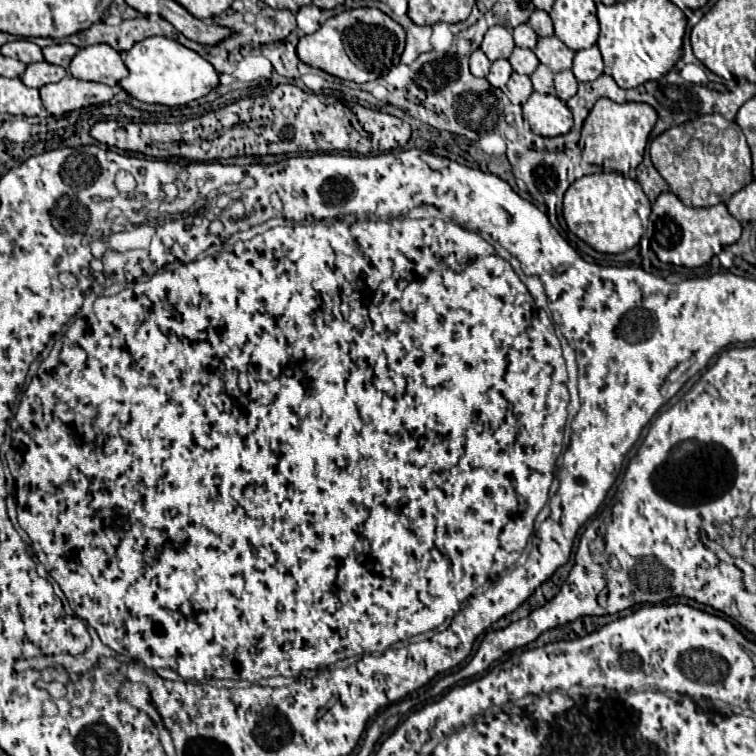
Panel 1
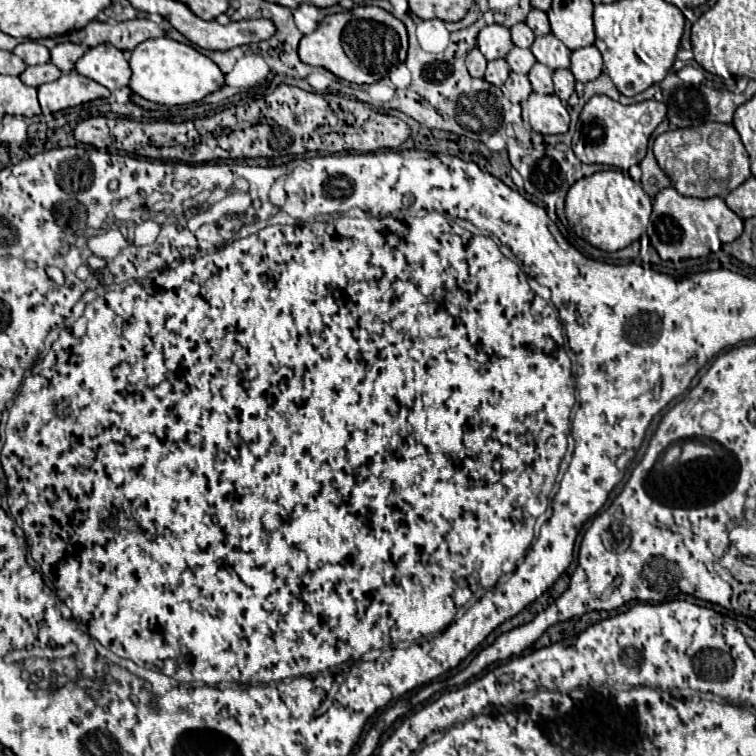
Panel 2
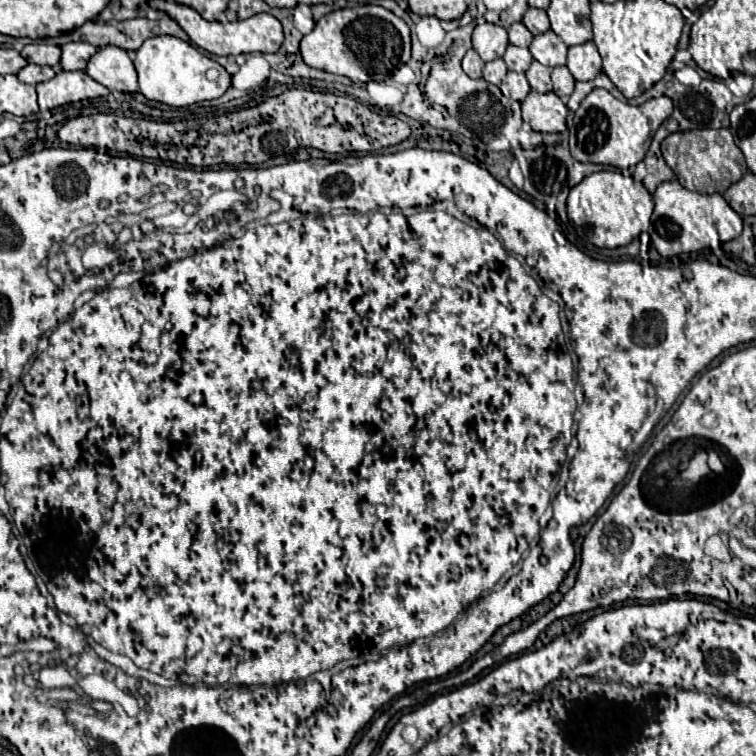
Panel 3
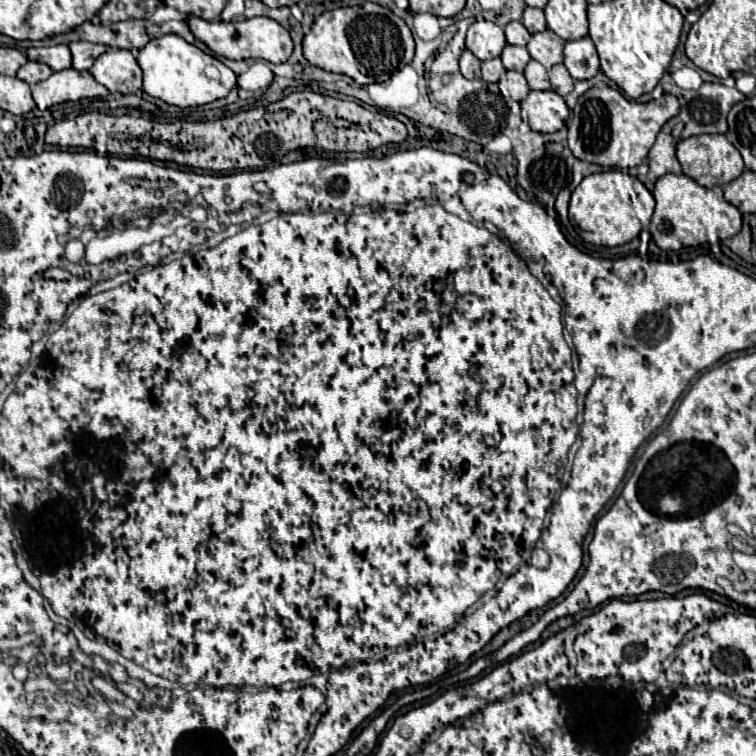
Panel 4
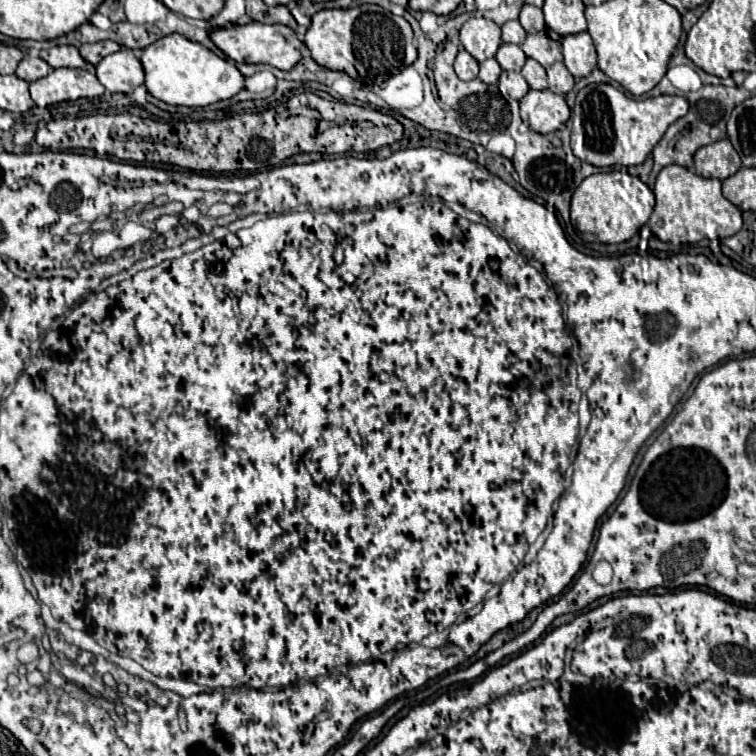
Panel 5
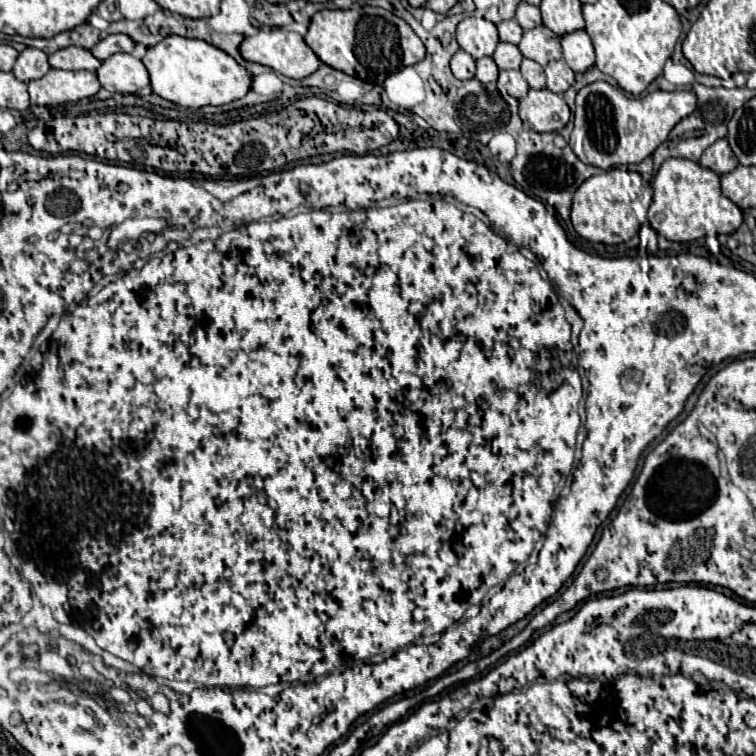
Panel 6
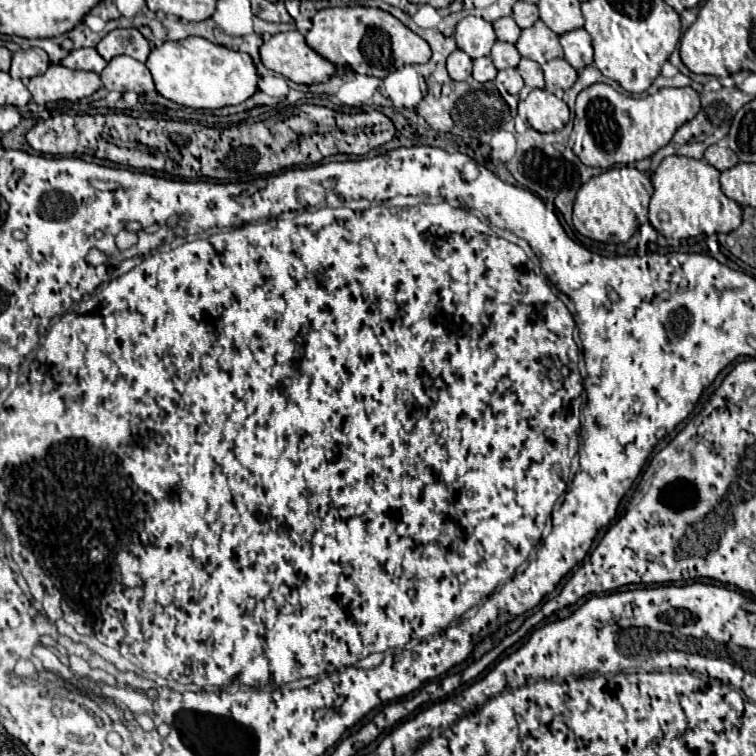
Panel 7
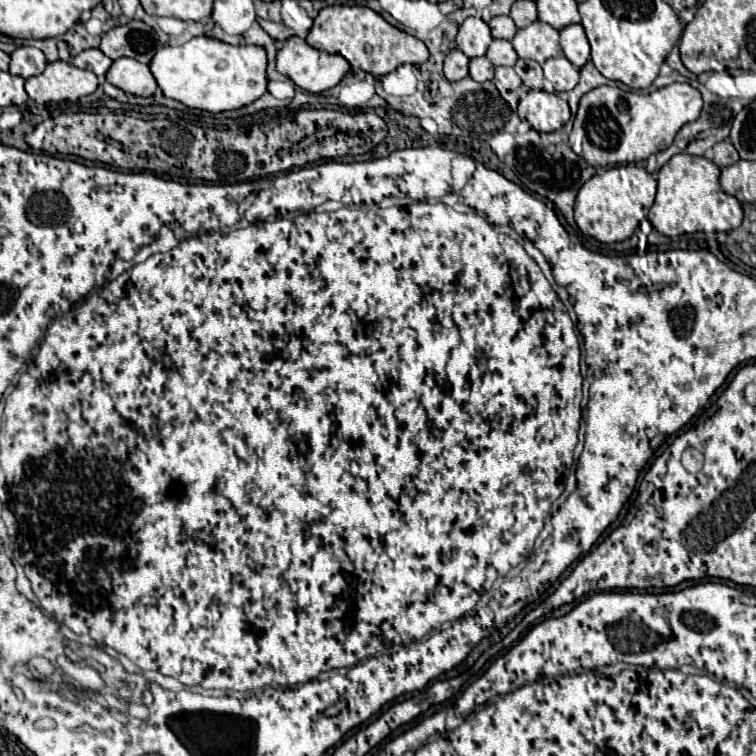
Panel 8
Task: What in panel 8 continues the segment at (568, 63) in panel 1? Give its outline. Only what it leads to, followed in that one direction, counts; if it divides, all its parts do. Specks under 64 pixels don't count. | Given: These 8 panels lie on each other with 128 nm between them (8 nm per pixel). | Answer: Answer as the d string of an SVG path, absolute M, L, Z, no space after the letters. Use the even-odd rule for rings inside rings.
M540 20L518 30L518 34L512 40L512 46L520 58L530 58L536 60L538 64L544 64L548 58L562 54L558 30Z

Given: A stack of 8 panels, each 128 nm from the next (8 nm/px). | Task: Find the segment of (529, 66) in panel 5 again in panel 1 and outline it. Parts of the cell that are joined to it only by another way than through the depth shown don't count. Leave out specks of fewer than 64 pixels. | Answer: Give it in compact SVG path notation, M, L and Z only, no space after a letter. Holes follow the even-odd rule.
M540 64L536 68L536 72L530 74L530 80L532 80L534 90L538 94L554 94L554 82L552 82L552 78L554 78L554 72L548 66L544 66L544 64Z

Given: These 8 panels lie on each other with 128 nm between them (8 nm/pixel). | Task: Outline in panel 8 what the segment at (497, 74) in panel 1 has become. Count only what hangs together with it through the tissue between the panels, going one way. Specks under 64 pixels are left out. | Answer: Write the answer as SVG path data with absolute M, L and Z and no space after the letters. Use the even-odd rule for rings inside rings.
M482 56L482 58L472 58L470 60L470 78L474 78L476 82L486 82L494 78L494 66L492 62Z

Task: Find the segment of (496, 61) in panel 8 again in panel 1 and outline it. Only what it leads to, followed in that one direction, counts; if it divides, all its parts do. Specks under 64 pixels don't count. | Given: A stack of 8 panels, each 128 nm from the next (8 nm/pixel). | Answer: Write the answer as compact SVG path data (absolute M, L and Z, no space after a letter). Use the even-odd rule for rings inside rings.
M518 46L514 48L514 52L508 60L518 74L532 74L536 70L536 66L540 64L540 60L536 58L536 54L532 50L524 50L524 48L518 48Z

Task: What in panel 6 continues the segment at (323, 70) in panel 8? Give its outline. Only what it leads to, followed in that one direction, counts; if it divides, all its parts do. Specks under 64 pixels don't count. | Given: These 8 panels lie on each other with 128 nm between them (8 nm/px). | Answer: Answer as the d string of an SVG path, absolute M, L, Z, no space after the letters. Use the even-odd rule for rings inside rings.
M260 28L258 34L244 36L244 40L240 42L240 54L244 60L270 66L272 70L276 70L288 78L296 78L296 80L312 74L322 64L318 60L318 56L306 46L306 42L300 34L280 30L280 28Z

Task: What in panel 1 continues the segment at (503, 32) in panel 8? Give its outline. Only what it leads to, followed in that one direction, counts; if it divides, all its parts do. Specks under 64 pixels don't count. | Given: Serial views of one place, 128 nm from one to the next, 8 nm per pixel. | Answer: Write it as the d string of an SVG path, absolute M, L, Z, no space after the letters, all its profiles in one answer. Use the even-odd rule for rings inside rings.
M520 24L520 26L514 28L514 42L520 48L530 48L532 50L536 46L536 42L538 42L538 36L528 24Z

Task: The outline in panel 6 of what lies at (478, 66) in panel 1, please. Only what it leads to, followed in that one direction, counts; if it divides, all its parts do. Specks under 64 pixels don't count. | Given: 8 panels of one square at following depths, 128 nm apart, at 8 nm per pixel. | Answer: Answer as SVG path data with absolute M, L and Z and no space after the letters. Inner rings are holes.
M458 50L458 52L452 56L450 68L452 68L452 74L454 74L458 80L474 78L474 72L476 72L474 58L472 58L468 52L464 52L464 50Z

